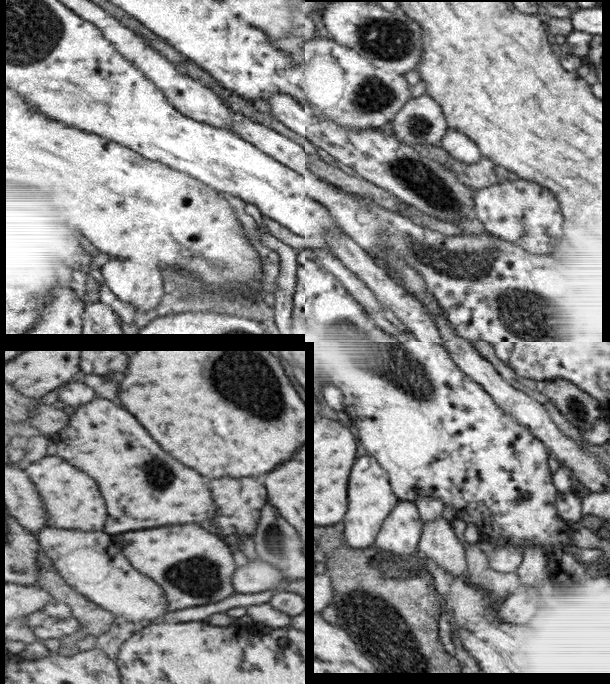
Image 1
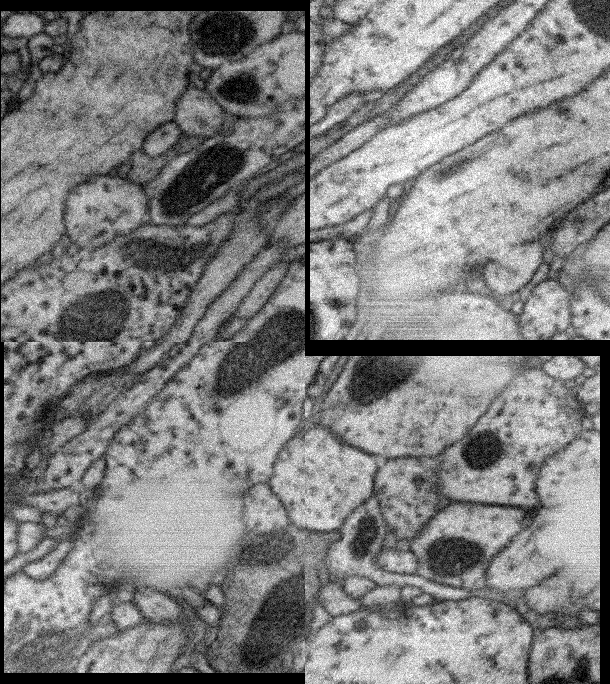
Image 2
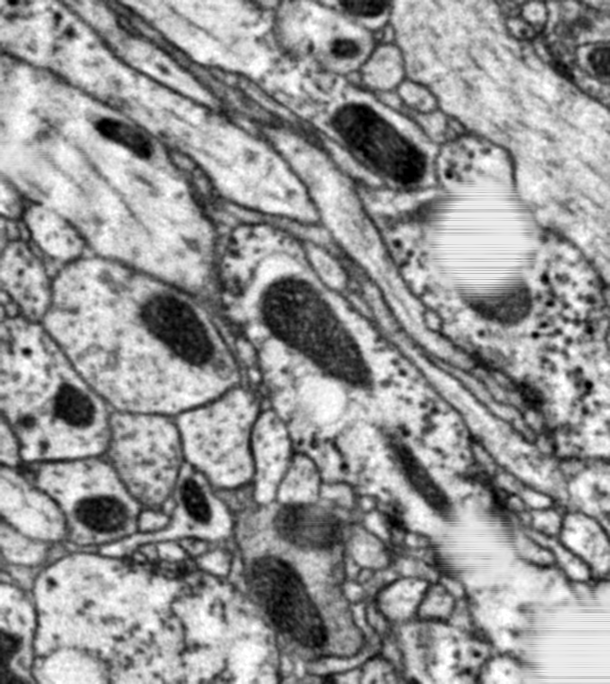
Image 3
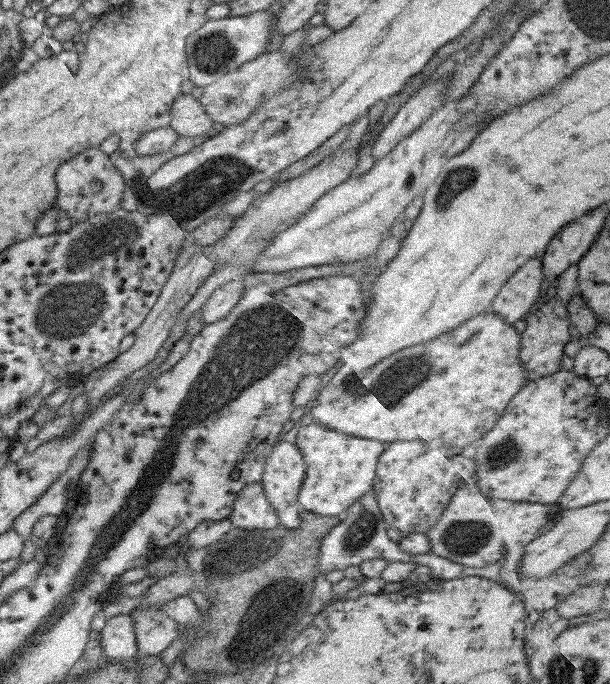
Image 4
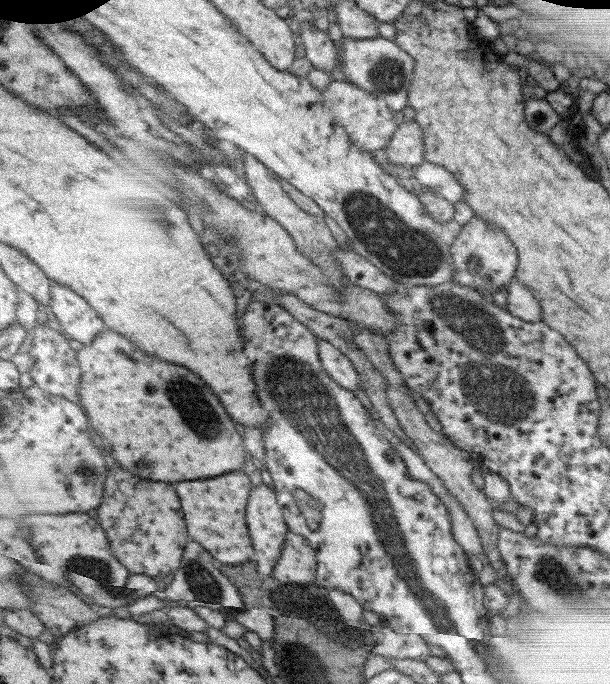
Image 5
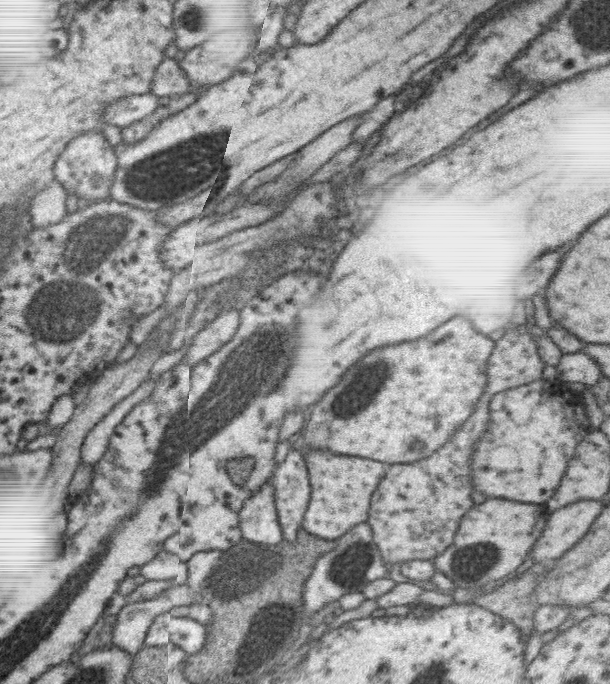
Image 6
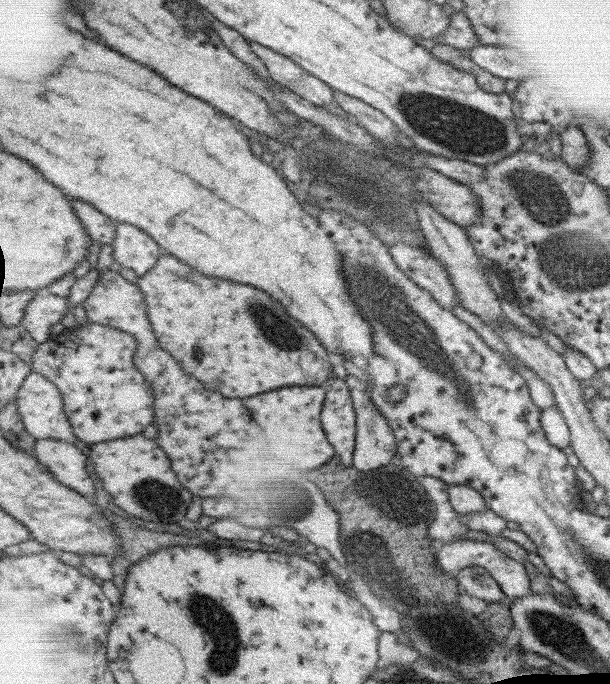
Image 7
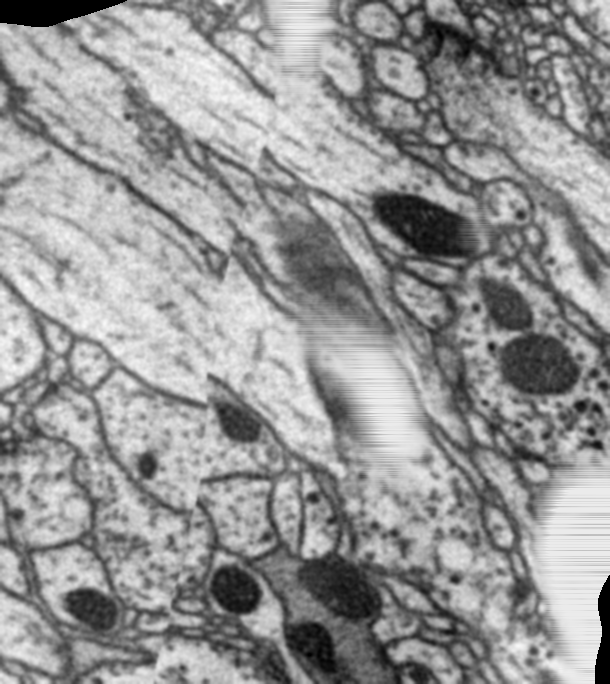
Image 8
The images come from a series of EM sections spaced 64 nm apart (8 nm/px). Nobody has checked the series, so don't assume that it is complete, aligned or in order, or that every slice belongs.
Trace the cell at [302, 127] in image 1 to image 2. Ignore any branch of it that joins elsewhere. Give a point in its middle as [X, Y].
[340, 108]

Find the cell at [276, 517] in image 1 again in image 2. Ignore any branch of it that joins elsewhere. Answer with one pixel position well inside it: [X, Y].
[362, 534]

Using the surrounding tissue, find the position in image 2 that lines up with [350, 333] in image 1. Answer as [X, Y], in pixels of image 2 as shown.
[284, 324]

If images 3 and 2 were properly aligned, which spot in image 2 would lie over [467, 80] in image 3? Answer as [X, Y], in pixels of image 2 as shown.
[104, 118]

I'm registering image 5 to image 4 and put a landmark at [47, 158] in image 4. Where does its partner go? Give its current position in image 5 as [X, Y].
[524, 242]

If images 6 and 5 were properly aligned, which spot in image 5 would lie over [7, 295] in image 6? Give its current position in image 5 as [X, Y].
[564, 387]

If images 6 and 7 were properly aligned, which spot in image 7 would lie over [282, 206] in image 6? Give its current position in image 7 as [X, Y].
[336, 135]

